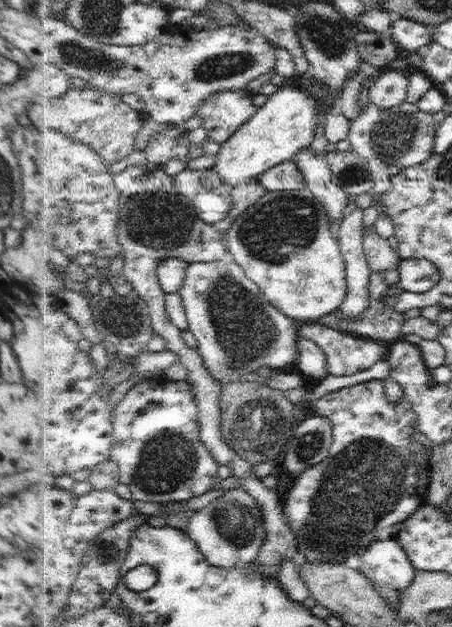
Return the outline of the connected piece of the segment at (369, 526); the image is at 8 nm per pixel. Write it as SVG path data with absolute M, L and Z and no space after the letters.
M370 380L362 384L352 385L350 387L345 387L333 391L323 398L317 401L317 410L316 414L323 417L331 418L331 421L334 422L334 442L335 445L331 448L331 457L327 459L327 467L323 465L317 465L315 469L308 469L305 474L302 476L296 477L295 486L293 486L289 496L287 497L285 509L289 519L291 520L292 528L295 530L299 540L299 552L297 556L302 561L309 562L333 562L334 564L338 563L347 563L349 557L353 555L361 555L364 551L369 549L371 544L377 541L389 540L392 537L396 536L396 532L393 527L397 523L404 523L409 518L411 518L418 509L421 509L423 505L427 503L427 497L429 497L429 487L431 487L431 481L433 481L433 469L431 468L430 457L425 453L425 445L419 443L415 439L415 429L420 429L420 418L415 412L415 406L409 399L407 399L407 394L403 394L403 399L399 403L391 403L391 399L387 397L387 391L385 390L385 383L383 380Z

